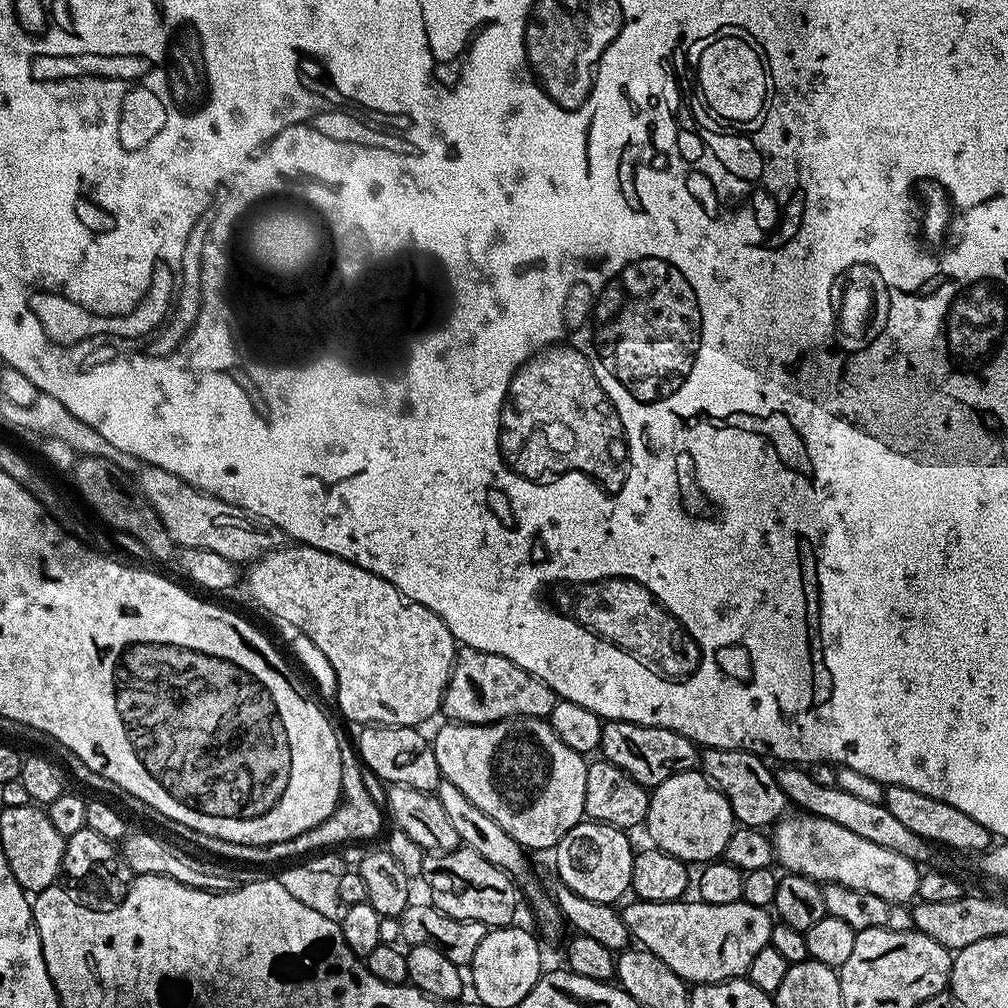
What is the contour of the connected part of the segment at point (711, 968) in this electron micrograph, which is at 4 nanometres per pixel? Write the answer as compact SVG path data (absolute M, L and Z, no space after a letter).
M699 898L670 902L633 899L631 903L622 908L629 937L639 947L662 958L674 974L692 986L747 977L750 962L772 942L774 920L769 909L750 906L743 900L726 906L706 904Z

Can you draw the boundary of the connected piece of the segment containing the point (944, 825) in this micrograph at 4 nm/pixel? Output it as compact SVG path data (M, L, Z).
M906 786L885 787L882 803L886 806L886 810L890 810L890 814L894 814L894 818L898 818L898 822L902 822L902 826L914 830L914 834L918 834L933 846L945 844L956 852L979 854L991 848L994 843L992 833L986 830L986 826L982 826L982 822L974 822L970 814L962 814L962 810L954 810L954 806L946 802L938 802Z

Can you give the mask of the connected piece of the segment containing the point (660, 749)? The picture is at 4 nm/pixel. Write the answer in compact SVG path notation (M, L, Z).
M610 720L602 726L599 755L618 766L634 782L655 786L679 772L691 772L698 764L698 748L692 741L669 728L643 728L625 720Z

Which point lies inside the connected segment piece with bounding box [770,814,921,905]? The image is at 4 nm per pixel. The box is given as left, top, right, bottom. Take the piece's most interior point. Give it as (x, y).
(804, 845)

